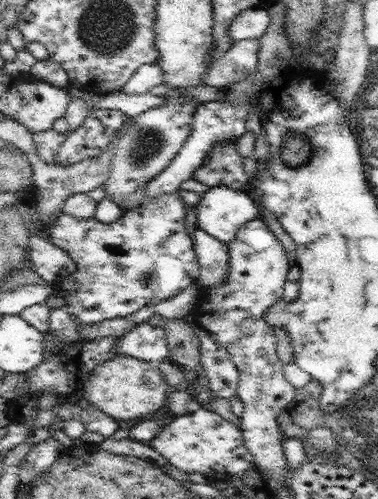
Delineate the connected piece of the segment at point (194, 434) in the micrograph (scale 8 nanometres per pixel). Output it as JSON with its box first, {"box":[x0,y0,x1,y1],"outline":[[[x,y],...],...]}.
{"box":[148,407,254,481],"outline":[[[200,407],[195,412],[184,415],[175,415],[172,422],[148,444],[170,465],[188,475],[201,473],[208,481],[234,481],[254,462],[254,457],[243,440],[241,428],[208,407]]]}

